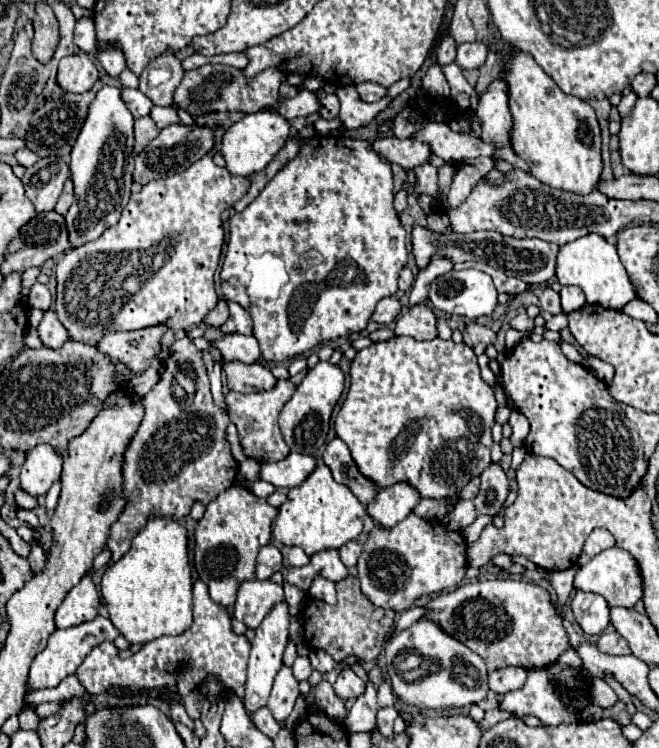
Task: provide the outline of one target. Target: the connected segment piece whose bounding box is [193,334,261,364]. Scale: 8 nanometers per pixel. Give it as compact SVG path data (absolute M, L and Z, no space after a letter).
M227 334L217 342L205 342L205 338L193 338L193 344L199 350L205 350L205 346L215 346L223 360L237 360L243 364L253 364L261 358L259 344L253 336L239 336L239 334Z

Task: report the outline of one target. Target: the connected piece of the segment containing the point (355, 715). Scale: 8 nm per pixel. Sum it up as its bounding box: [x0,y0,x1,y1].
[343,682,377,732]

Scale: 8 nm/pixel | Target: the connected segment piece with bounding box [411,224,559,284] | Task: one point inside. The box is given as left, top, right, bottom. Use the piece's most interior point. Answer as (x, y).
(533, 261)

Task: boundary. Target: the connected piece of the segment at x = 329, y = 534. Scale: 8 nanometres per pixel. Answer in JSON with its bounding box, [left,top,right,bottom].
[273,460,365,556]

